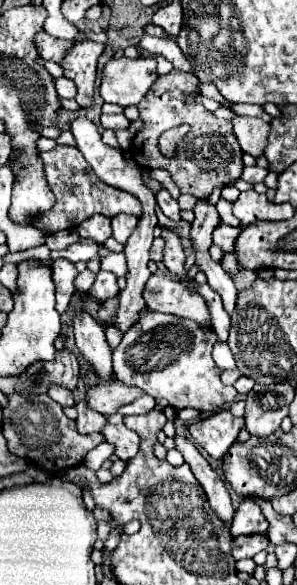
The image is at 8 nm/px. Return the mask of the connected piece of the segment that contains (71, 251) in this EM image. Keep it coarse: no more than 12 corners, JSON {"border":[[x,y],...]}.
{"border":[[78,240],[64,250],[52,250],[42,266],[58,258],[74,264],[98,256],[100,246],[92,240]]}

